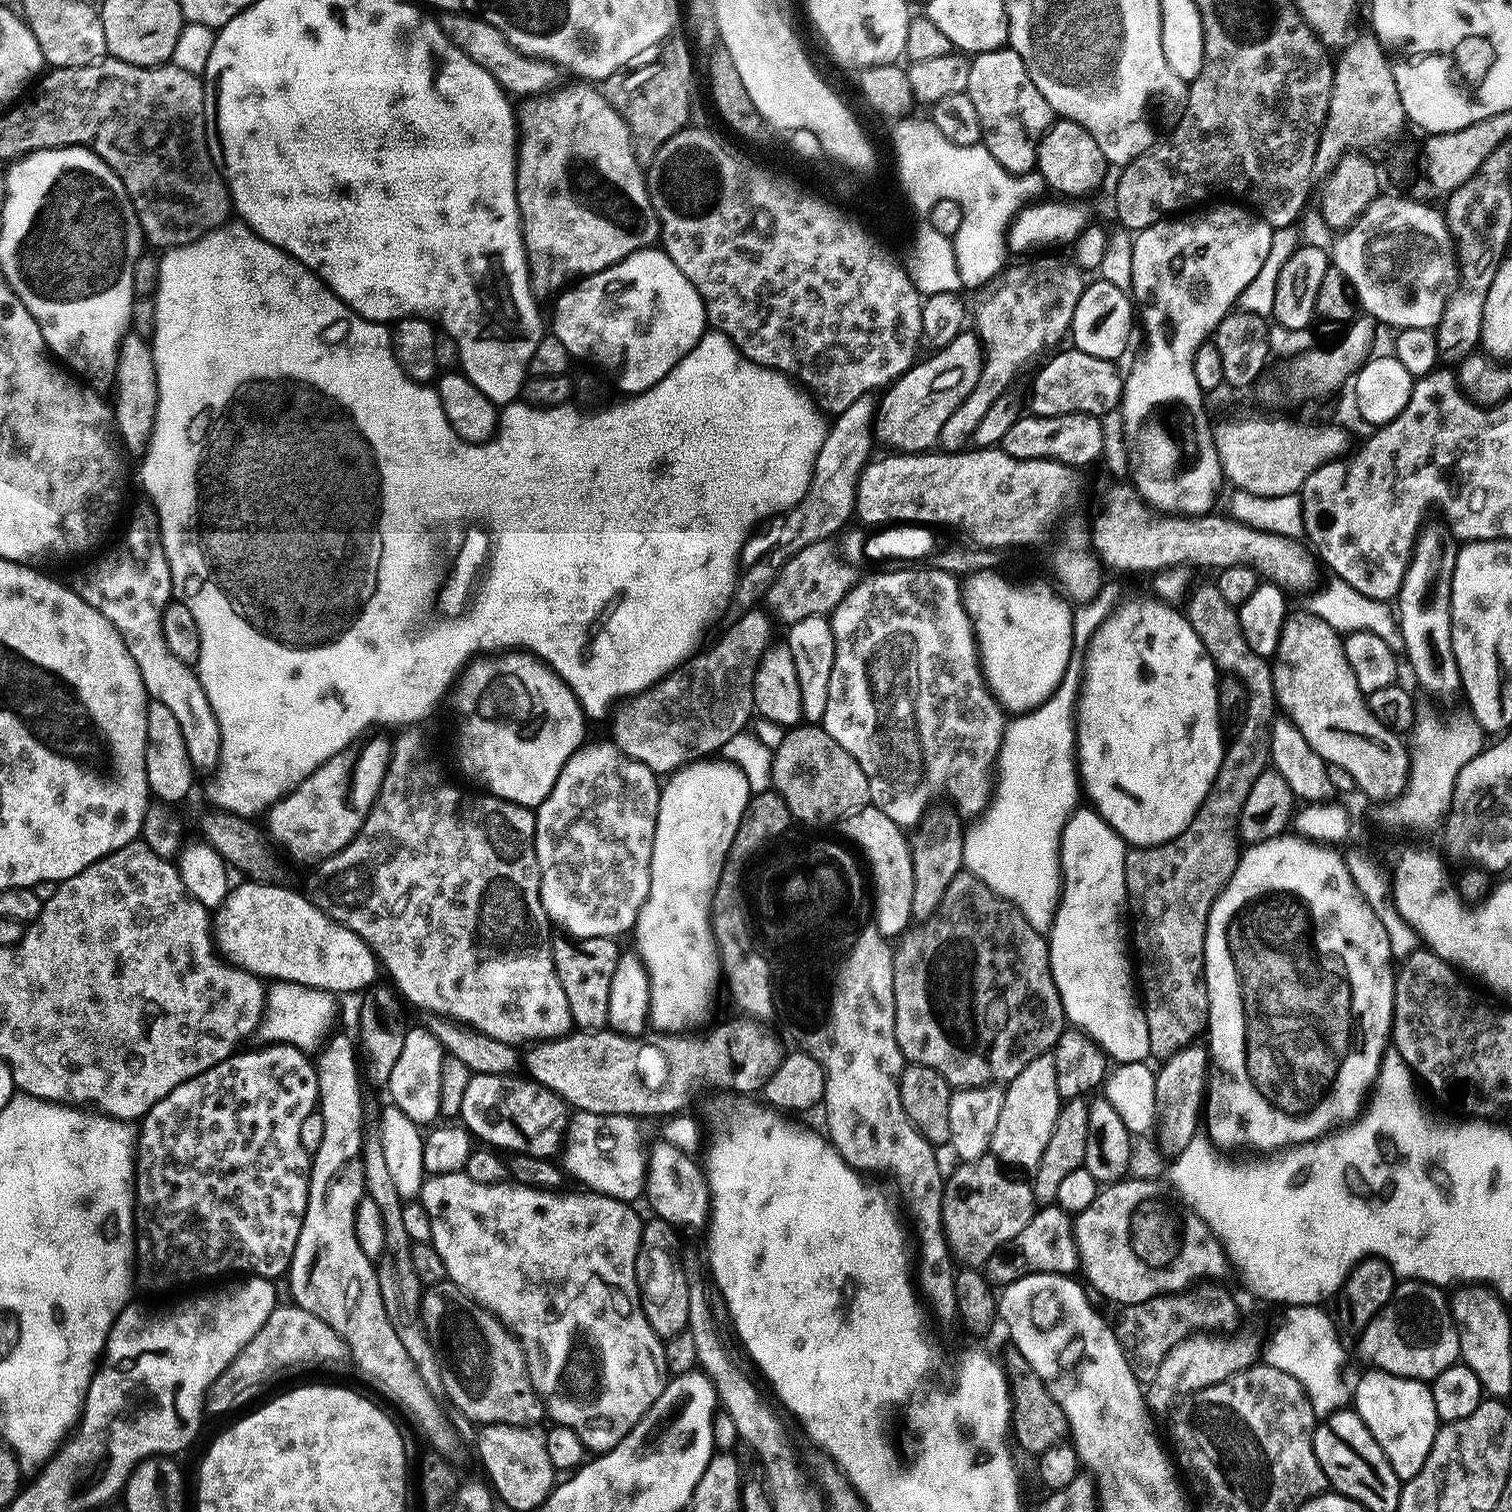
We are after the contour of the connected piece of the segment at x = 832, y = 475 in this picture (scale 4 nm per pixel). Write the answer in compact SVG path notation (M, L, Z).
M864 397L854 402L854 405L848 406L846 410L835 415L833 426L825 431L822 449L818 452L818 458L812 463L812 481L806 490L806 494L790 511L787 513L786 519L792 528L796 528L796 533L789 540L784 540L780 545L769 547L767 552L770 553L778 564L786 566L786 562L790 558L794 558L794 554L798 550L802 550L806 546L810 546L819 540L832 540L835 532L843 526L849 519L854 516L854 507L856 504L856 481L861 472L864 470L865 464L871 457L870 448L874 445L874 417L876 404L871 397Z

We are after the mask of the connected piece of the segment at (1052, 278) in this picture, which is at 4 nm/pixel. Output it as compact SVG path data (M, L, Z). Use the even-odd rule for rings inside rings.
M1068 258L1036 260L1025 268L1011 268L1003 273L999 283L991 289L993 292L981 298L976 308L974 331L984 351L984 365L974 390L966 394L958 410L946 418L946 426L942 426L938 444L948 454L961 451L971 441L986 410L1009 391L1016 375L1043 350L1048 336L1071 329L1074 306L1078 306L1078 298L1082 298L1086 287L1085 273Z

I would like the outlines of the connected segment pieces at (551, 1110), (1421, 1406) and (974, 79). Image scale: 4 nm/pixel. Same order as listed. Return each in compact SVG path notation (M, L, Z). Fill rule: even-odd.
M474 1074L462 1098L459 1119L477 1141L493 1149L505 1148L508 1154L552 1158L565 1143L570 1128L570 1108L557 1092L523 1075Z
M1368 1370L1356 1388L1354 1384L1354 1410L1370 1434L1374 1434L1374 1442L1382 1446L1382 1454L1386 1454L1401 1482L1414 1478L1414 1474L1422 1470L1426 1454L1430 1454L1438 1427L1431 1387L1422 1380L1407 1380L1389 1372Z
M1005 46L993 52L981 52L971 57L968 65L968 97L970 102L974 102L974 110L978 110L980 127L982 132L982 143L990 154L1008 172L1020 175L1024 172L1033 171L1036 168L1036 148L1040 144L1040 139L1054 123L1054 113L1052 107L1038 94L1038 86L1030 82L1030 74L1018 58L1018 54L1011 46Z

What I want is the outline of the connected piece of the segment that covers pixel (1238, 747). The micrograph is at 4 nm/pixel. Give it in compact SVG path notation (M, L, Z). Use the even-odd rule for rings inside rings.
M1204 582L1200 585L1195 585L1191 589L1191 593L1196 595L1196 600L1187 597L1186 602L1192 606L1192 616L1188 619L1190 626L1194 626L1194 630L1200 636L1202 646L1206 646L1208 656L1217 666L1217 669L1227 670L1231 675L1237 676L1240 681L1246 686L1248 691L1248 705L1246 706L1246 718L1235 729L1236 737L1227 741L1224 749L1224 761L1218 770L1218 774L1212 783L1212 789L1206 794L1206 798L1202 802L1202 806L1194 814L1194 818L1186 826L1186 830L1182 830L1182 834L1178 834L1172 840L1167 840L1165 844L1155 844L1152 848L1137 848L1135 846L1129 847L1124 853L1124 881L1126 882L1126 890L1128 891L1128 898L1126 901L1127 907L1132 907L1132 916L1130 912L1130 944L1134 949L1134 964L1138 969L1138 988L1142 993L1142 1007L1144 1010L1144 1017L1148 1023L1148 1033L1150 1034L1150 1053L1153 1057L1157 1056L1157 1061L1163 1062L1171 1058L1176 1053L1178 1045L1181 1043L1180 1036L1188 1036L1184 1038L1196 1038L1196 1036L1205 1031L1208 1022L1208 987L1204 981L1204 951L1206 950L1206 936L1208 930L1208 919L1211 916L1211 910L1217 899L1220 897L1220 892L1227 887L1230 878L1234 874L1236 864L1242 855L1242 844L1238 839L1238 829L1240 826L1240 815L1242 814L1242 806L1246 806L1246 797L1250 795L1250 786L1254 786L1254 782L1258 782L1258 774L1262 774L1270 764L1272 759L1272 751L1270 750L1270 738L1272 737L1272 721L1277 719L1278 705L1276 703L1276 691L1274 690L1274 682L1272 681L1272 665L1267 659L1258 654L1254 654L1254 650L1250 650L1250 646L1246 643L1246 634L1242 634L1242 626L1240 625L1240 613L1230 603L1226 602L1226 598L1222 598L1219 592L1212 592L1215 583Z

